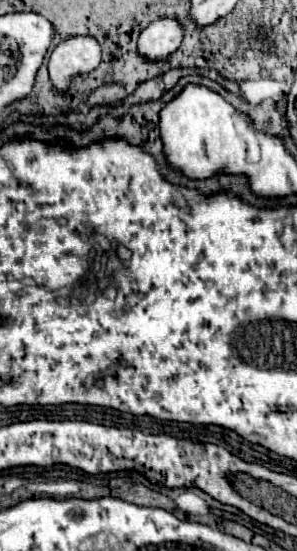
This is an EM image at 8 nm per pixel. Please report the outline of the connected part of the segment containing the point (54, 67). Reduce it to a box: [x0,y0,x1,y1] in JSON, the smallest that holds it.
[49,35,101,91]

